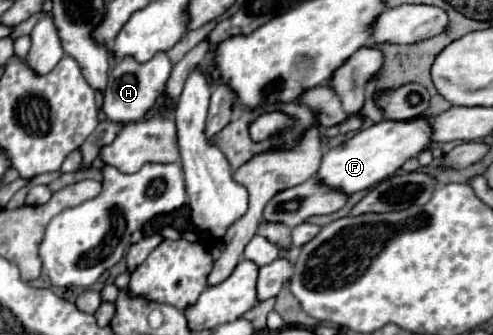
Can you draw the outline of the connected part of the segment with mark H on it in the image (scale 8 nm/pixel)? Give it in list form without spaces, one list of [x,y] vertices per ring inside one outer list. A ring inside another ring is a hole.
[[[157,53],[147,63],[137,63],[135,59],[121,59],[109,75],[107,89],[103,95],[103,113],[113,123],[129,123],[139,121],[145,113],[155,105],[157,97],[163,93],[165,83],[169,79],[173,63],[165,53]]]

